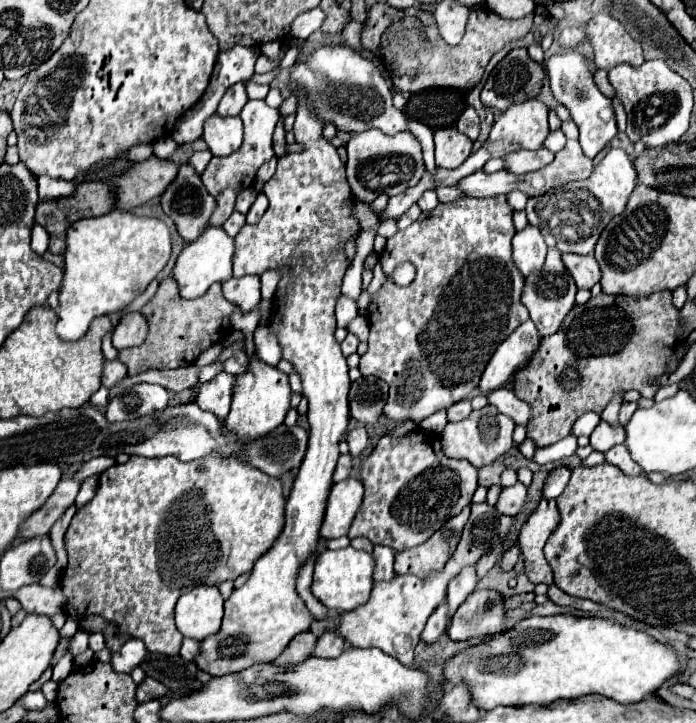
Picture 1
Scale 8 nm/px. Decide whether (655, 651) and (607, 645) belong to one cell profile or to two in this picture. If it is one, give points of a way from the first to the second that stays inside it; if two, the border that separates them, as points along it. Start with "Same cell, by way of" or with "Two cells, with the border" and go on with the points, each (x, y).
Same cell, by way of (631, 651)

